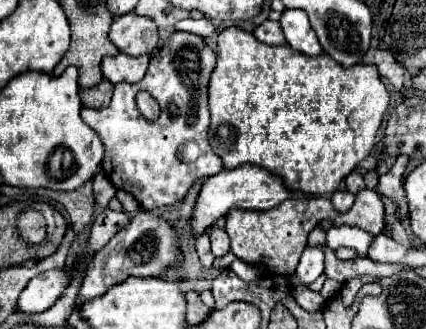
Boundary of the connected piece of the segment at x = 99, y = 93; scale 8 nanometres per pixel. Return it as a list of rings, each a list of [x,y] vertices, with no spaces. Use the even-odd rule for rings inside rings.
[[[106,78],[94,86],[94,88],[88,88],[88,90],[80,90],[80,98],[82,98],[82,104],[86,108],[102,108],[102,106],[108,106],[110,98],[112,98],[112,82],[108,82]]]

